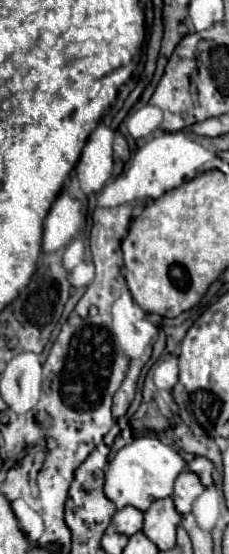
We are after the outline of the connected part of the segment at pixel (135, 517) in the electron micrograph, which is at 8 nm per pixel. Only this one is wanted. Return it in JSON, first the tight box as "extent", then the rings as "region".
{"extent":[111,506,143,536],"region":[[[127,506],[127,508],[115,512],[111,524],[119,534],[131,536],[143,528],[143,512],[135,510],[133,506]]]}

